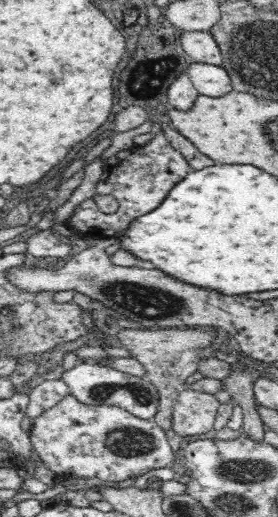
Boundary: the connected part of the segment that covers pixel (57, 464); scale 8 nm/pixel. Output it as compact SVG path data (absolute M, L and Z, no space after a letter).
M66 394L58 404L34 416L29 436L36 452L34 459L42 460L48 470L55 472L58 483L72 478L122 482L154 468L170 467L174 462L175 452L154 419L141 419L109 404L84 404L73 394Z

